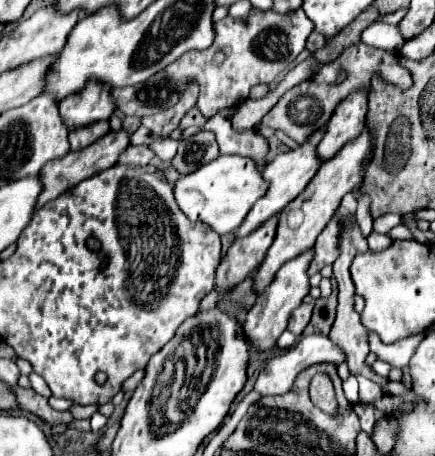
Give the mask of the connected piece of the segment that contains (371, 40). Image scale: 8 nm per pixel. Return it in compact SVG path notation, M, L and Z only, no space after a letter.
M376 21L374 25L362 31L362 43L376 49L384 49L384 51L400 51L404 45L404 39L396 25Z

